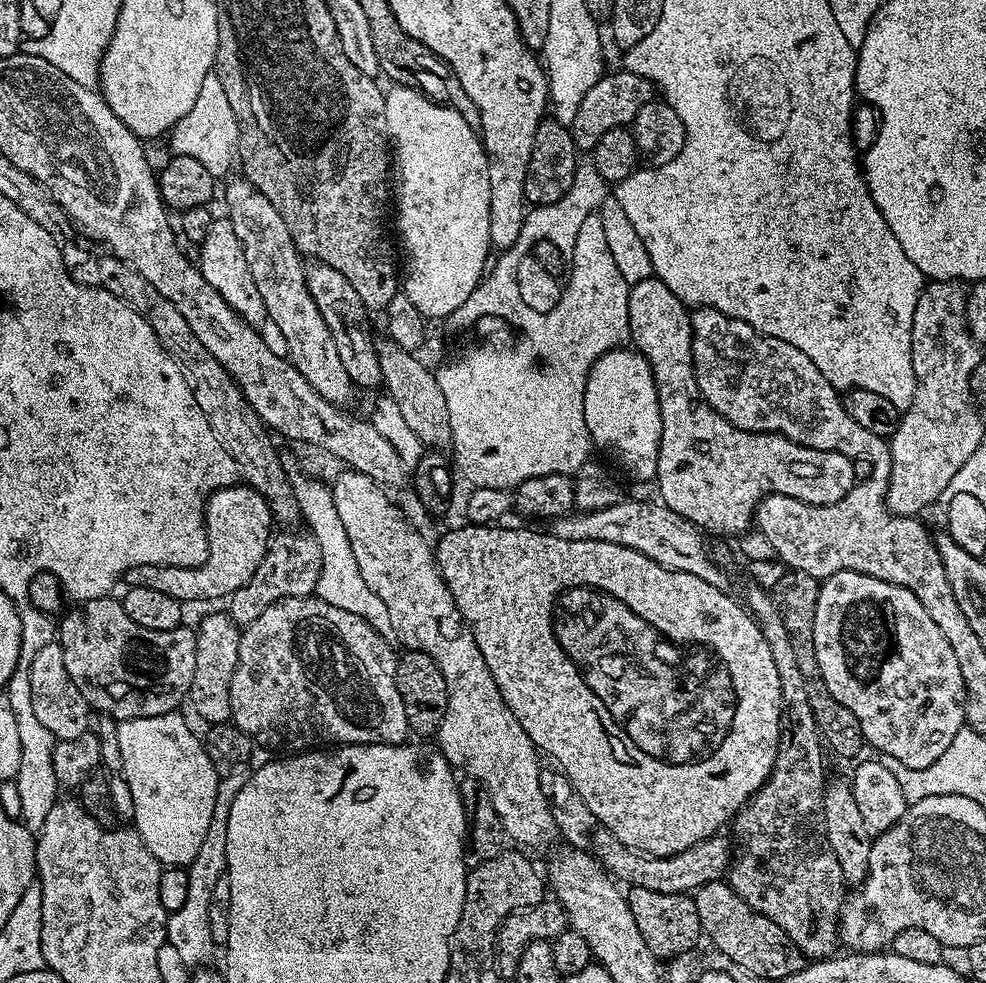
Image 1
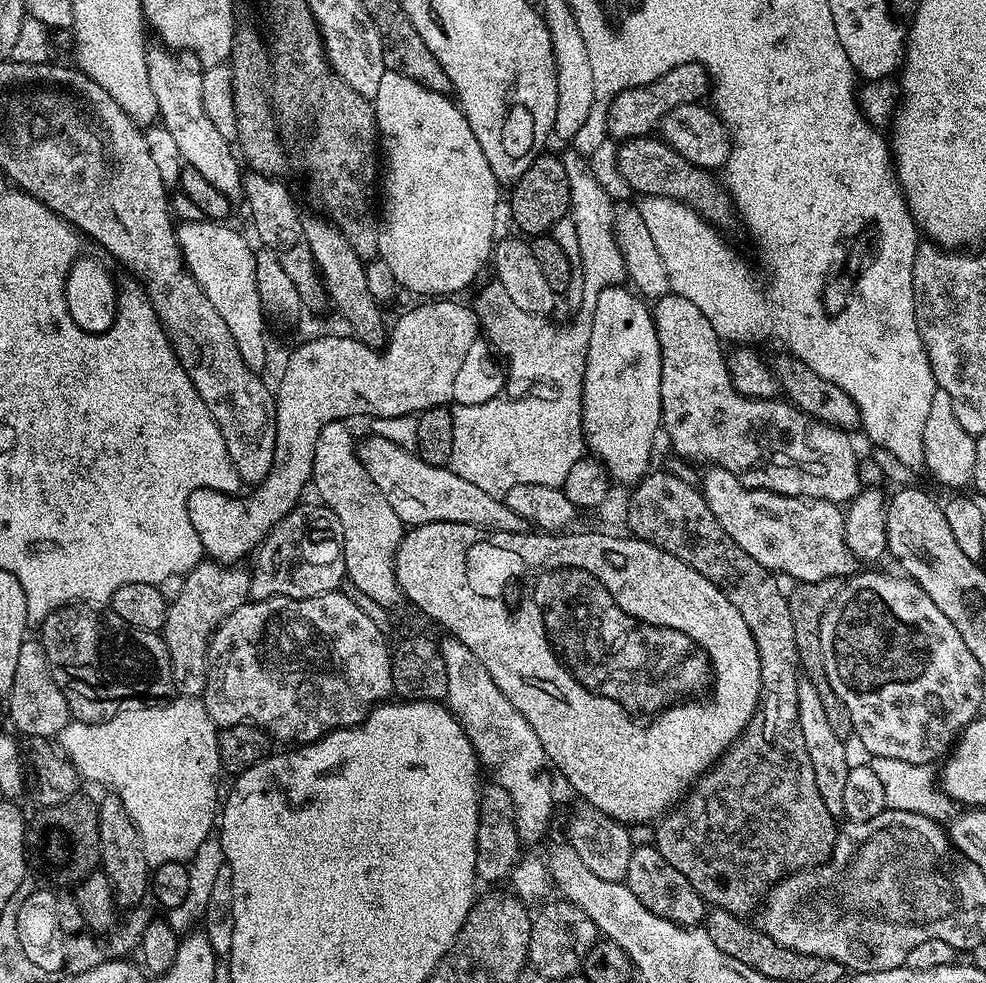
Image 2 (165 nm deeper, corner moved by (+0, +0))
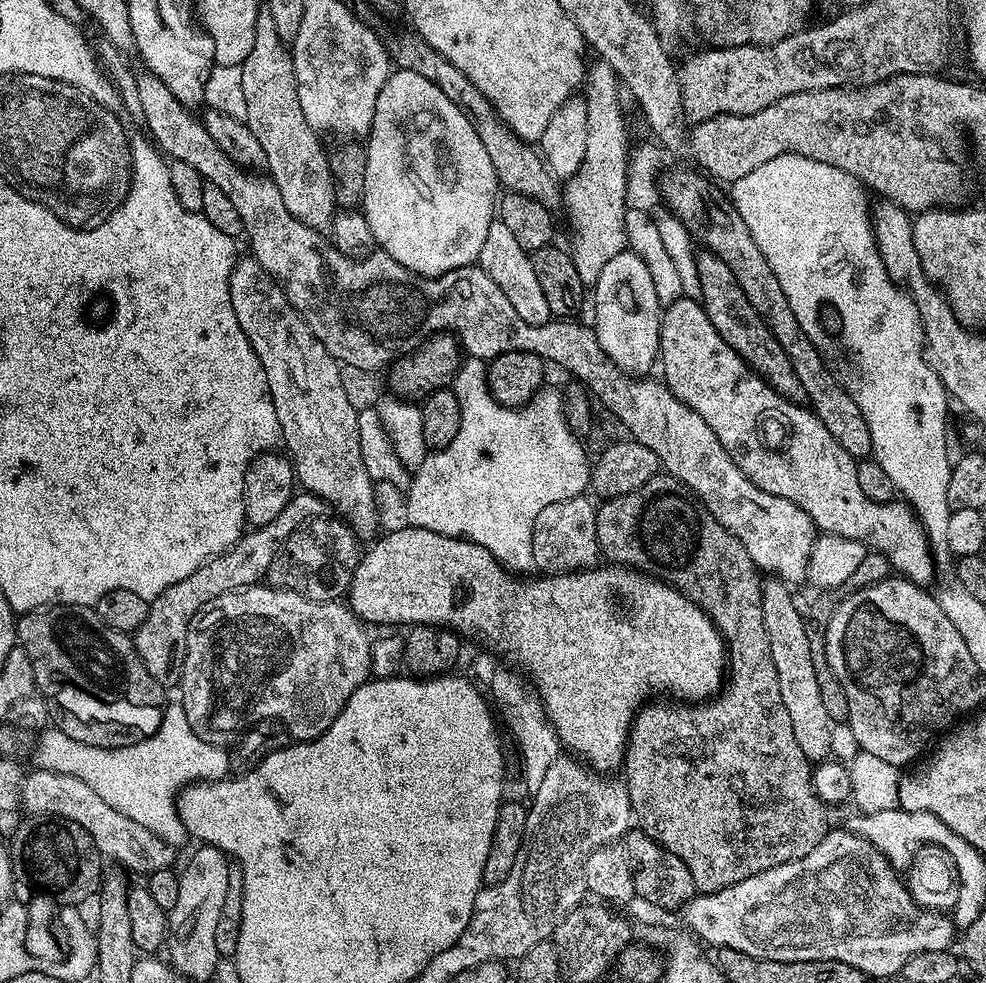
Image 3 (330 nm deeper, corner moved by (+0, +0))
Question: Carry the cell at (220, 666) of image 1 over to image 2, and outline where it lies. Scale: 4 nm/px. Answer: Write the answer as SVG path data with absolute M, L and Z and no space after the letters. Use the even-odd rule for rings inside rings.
M201 562L183 577L180 589L176 597L171 597L166 622L162 629L162 635L166 642L166 650L170 654L170 670L174 678L174 686L181 696L203 697L206 686L206 670L208 669L208 643L216 632L216 627L225 620L238 606L247 604L250 597L250 582L252 581L249 569L244 566L229 566L217 562Z

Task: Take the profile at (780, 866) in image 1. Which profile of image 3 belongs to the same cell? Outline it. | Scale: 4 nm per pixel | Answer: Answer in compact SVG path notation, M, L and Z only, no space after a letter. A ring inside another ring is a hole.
M661 474L654 477L650 482L646 482L646 486L638 486L638 490L630 490L630 494L622 494L613 500L605 500L597 507L596 547L602 553L603 559L604 556L608 559L605 561L611 562L616 566L634 568L638 572L651 574L653 577L663 580L665 584L671 584L673 588L677 588L678 591L680 591L683 596L687 596L689 600L693 600L694 603L714 621L720 635L724 638L724 647L726 649L726 683L724 687L720 689L719 693L712 697L710 702L664 702L668 704L652 704L653 702L648 702L641 707L636 717L632 720L632 729L628 732L628 744L624 748L622 772L628 775L626 787L628 790L628 797L632 803L632 814L635 823L638 825L639 831L645 832L650 838L654 838L658 841L663 848L670 850L670 854L674 854L678 858L682 858L682 862L686 862L686 870L690 870L690 878L694 878L694 886L696 887L697 893L700 894L705 892L717 892L723 888L729 888L738 882L742 882L746 878L750 878L754 874L762 874L774 866L782 866L788 860L797 860L799 856L810 854L810 850L814 850L814 846L818 846L818 842L822 842L822 838L830 830L830 824L828 824L829 809L826 807L824 801L818 798L818 794L814 790L814 786L812 785L813 765L806 758L806 754L802 754L802 749L798 746L798 741L794 739L794 726L790 726L790 714L786 714L786 706L782 706L782 694L778 690L778 670L774 670L774 658L770 658L770 642L766 638L766 626L762 622L762 576L755 562L750 558L750 554L746 554L742 542L738 542L738 538L734 538L734 534L730 534L730 530L726 530L726 526L722 526L722 522L718 522L718 518L714 518L714 514L710 514L710 510L706 510L704 503L702 503L686 485L682 482L678 482L672 476Z

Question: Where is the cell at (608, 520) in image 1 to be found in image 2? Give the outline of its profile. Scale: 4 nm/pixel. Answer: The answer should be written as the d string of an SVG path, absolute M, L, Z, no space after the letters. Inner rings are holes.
M372 434L369 437L369 440L361 439L359 441L360 461L362 466L366 466L366 474L370 474L370 478L374 478L378 490L382 490L382 498L386 498L386 502L390 502L394 514L398 514L398 518L404 525L458 522L459 524L469 524L475 528L485 528L487 532L525 531L526 521L518 514L514 514L514 510L510 510L510 506L506 506L503 499L486 494L486 490L478 490L478 486L474 486L474 482L466 482L466 478L453 472L451 467L430 466L426 462L422 462L422 458L417 456L415 451L404 449L402 445L394 443L387 436Z

